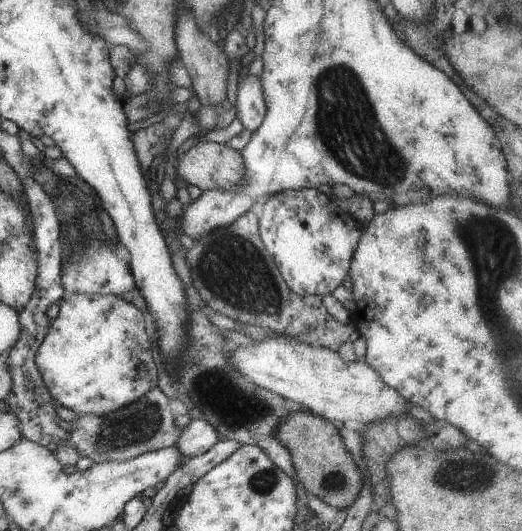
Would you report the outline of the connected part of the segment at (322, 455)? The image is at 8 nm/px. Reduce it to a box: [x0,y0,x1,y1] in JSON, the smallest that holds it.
[275,411,362,510]

